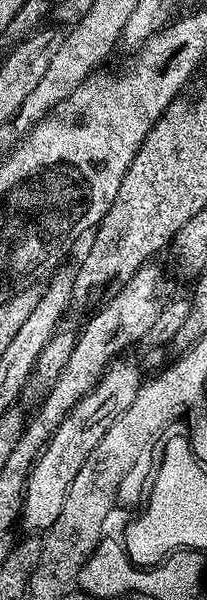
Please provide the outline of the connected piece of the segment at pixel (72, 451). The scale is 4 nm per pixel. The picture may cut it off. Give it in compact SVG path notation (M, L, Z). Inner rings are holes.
M116 359L102 371L102 377L96 382L94 389L84 394L80 402L76 402L74 409L64 418L64 422L60 422L60 426L31 466L20 511L20 524L30 528L26 530L31 533L42 534L52 527L65 506L65 496L70 484L74 478L82 475L84 462L92 454L92 450L96 450L100 438L104 438L106 431L122 417L124 410L128 410L128 406L136 402L136 394L144 383L144 375L132 361L126 359Z

